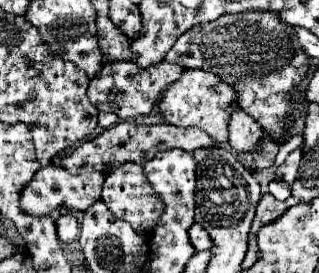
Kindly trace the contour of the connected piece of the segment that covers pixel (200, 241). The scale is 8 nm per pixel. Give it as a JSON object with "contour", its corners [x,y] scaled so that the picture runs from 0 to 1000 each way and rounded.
{"contour":[[[608,813],[608,828],[596,828],[589,864],[596,864],[596,886],[602,886],[602,901],[608,901],[614,916],[652,916],[652,908],[665,901],[665,879],[658,879],[658,864],[646,857],[646,842],[639,842],[627,821],[614,821],[614,813]]]}

